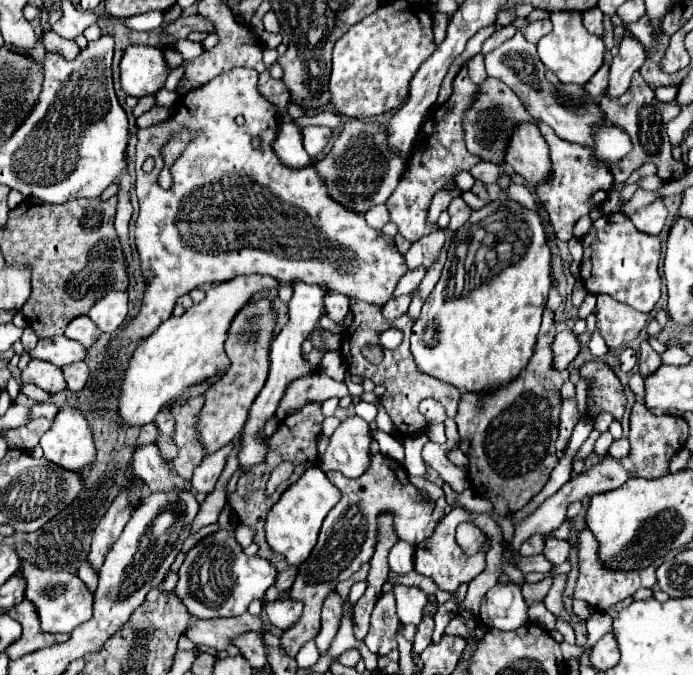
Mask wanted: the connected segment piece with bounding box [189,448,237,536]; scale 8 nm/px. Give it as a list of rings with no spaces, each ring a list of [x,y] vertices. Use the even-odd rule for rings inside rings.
[[[235,448],[235,452],[231,452],[231,456],[229,456],[229,460],[227,460],[227,466],[225,466],[225,472],[219,476],[219,480],[217,480],[217,484],[215,484],[215,490],[213,490],[211,494],[207,494],[205,502],[201,504],[199,516],[193,520],[191,530],[189,530],[191,536],[197,534],[201,528],[215,524],[221,508],[227,504],[227,484],[229,484],[233,472],[237,470],[237,460],[233,460],[233,456],[237,456],[237,448]]]

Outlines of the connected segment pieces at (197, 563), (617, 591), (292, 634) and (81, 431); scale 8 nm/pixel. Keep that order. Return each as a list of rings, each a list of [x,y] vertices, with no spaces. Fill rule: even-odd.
[[[217,530],[199,540],[185,556],[179,568],[179,580],[175,586],[177,598],[187,612],[197,620],[209,620],[217,616],[239,616],[253,600],[263,600],[267,588],[275,580],[275,568],[271,576],[271,564],[259,556],[245,556],[243,548],[235,540],[233,530]],[[183,576],[191,576],[183,588]]]
[[[583,530],[579,534],[579,580],[577,580],[577,588],[575,588],[575,598],[585,600],[597,612],[607,612],[621,600],[629,598],[635,590],[653,588],[655,586],[655,568],[658,568],[662,561],[662,559],[657,559],[649,568],[641,568],[641,570],[613,570],[601,562],[597,538],[589,530]]]
[[[375,454],[375,460],[371,460],[371,466],[359,478],[347,478],[341,472],[329,472],[327,478],[341,490],[341,500],[323,520],[317,546],[313,548],[309,560],[299,566],[297,580],[291,588],[291,598],[305,604],[299,622],[281,632],[281,650],[285,650],[285,654],[293,658],[297,656],[299,648],[307,640],[313,640],[319,632],[321,606],[325,598],[339,582],[353,576],[361,568],[361,564],[371,560],[379,536],[381,514],[391,514],[395,518],[397,538],[411,542],[413,546],[427,540],[437,528],[437,522],[431,518],[431,504],[421,498],[417,488],[409,482],[407,472],[401,468],[401,464],[391,460],[389,456]]]
[[[63,406],[53,426],[41,436],[45,458],[65,470],[83,472],[95,462],[95,444],[85,414],[75,406]]]

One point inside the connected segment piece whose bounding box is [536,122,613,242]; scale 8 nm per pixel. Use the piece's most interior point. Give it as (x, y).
(575, 184)

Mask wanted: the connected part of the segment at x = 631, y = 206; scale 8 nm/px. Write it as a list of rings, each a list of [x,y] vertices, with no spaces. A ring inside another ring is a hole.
[[[641,188],[635,191],[635,194],[630,198],[629,202],[624,206],[622,212],[626,216],[631,216],[635,210],[638,210],[642,206],[650,204],[656,199],[662,198],[654,191],[643,190]]]

